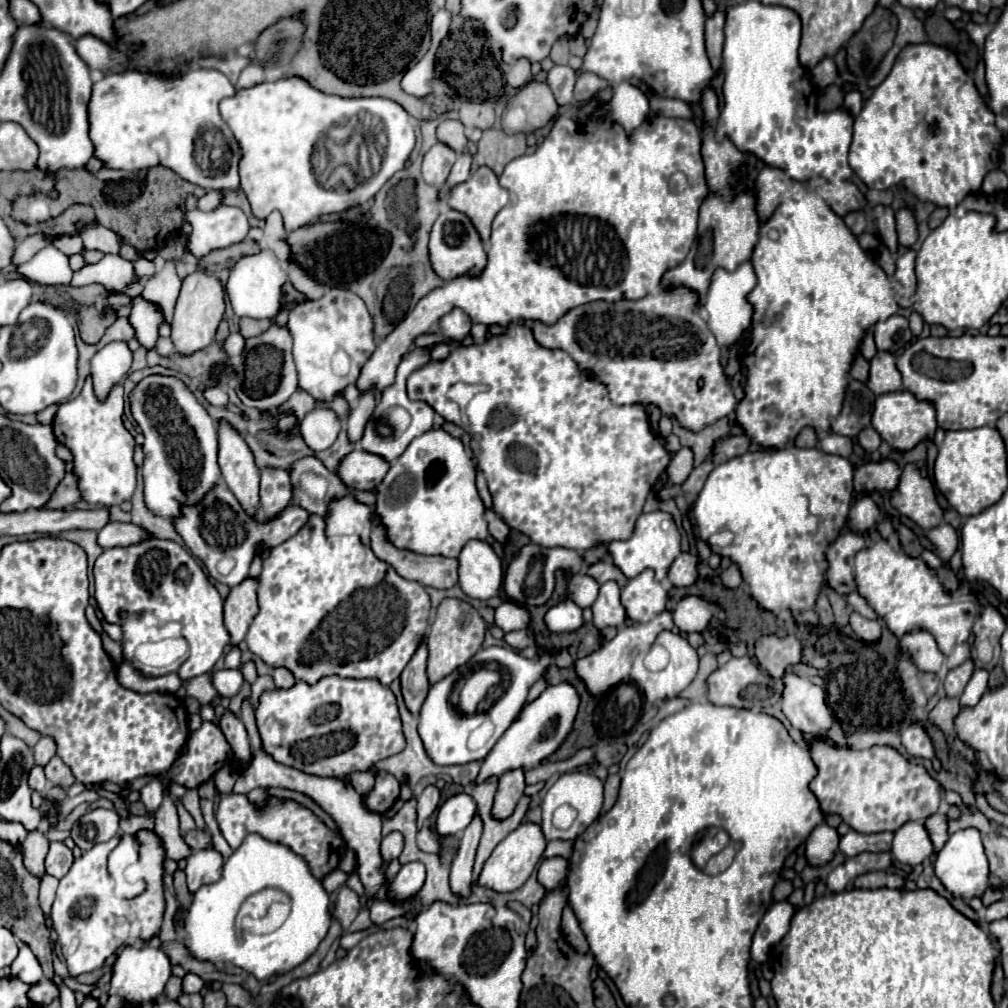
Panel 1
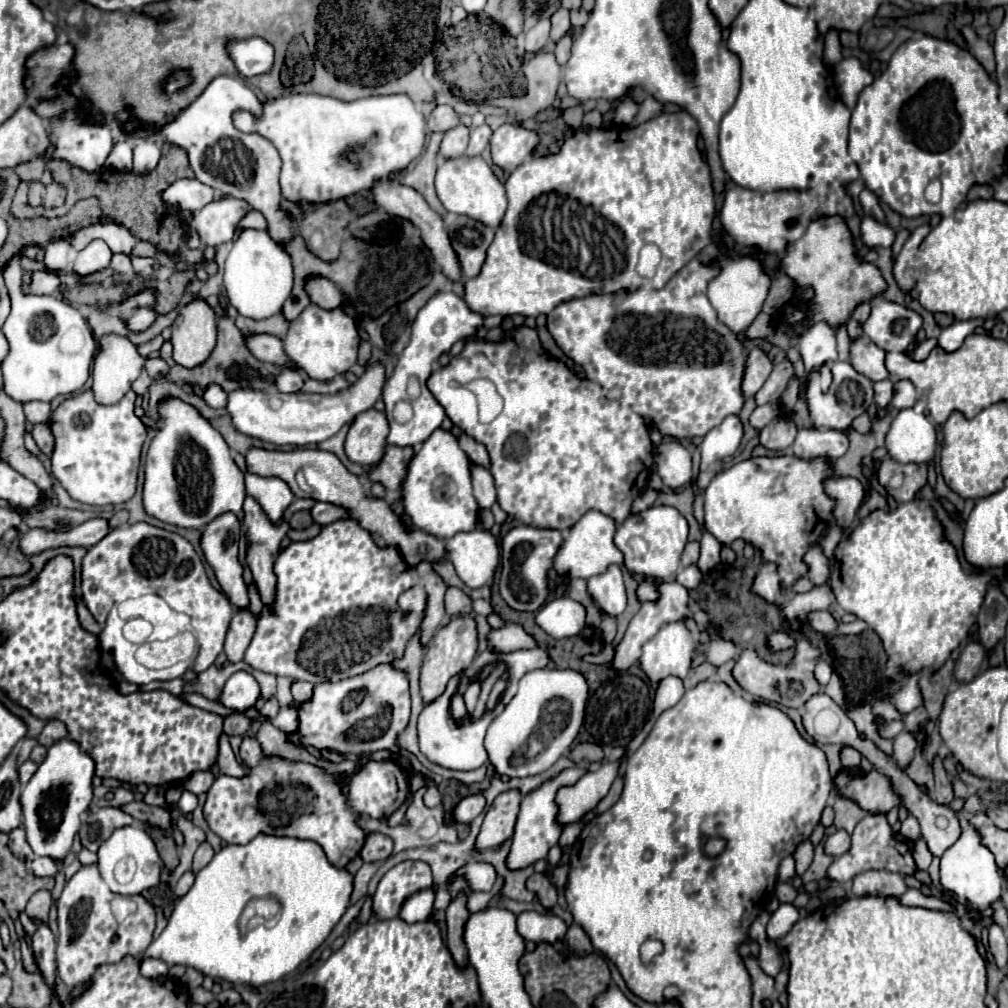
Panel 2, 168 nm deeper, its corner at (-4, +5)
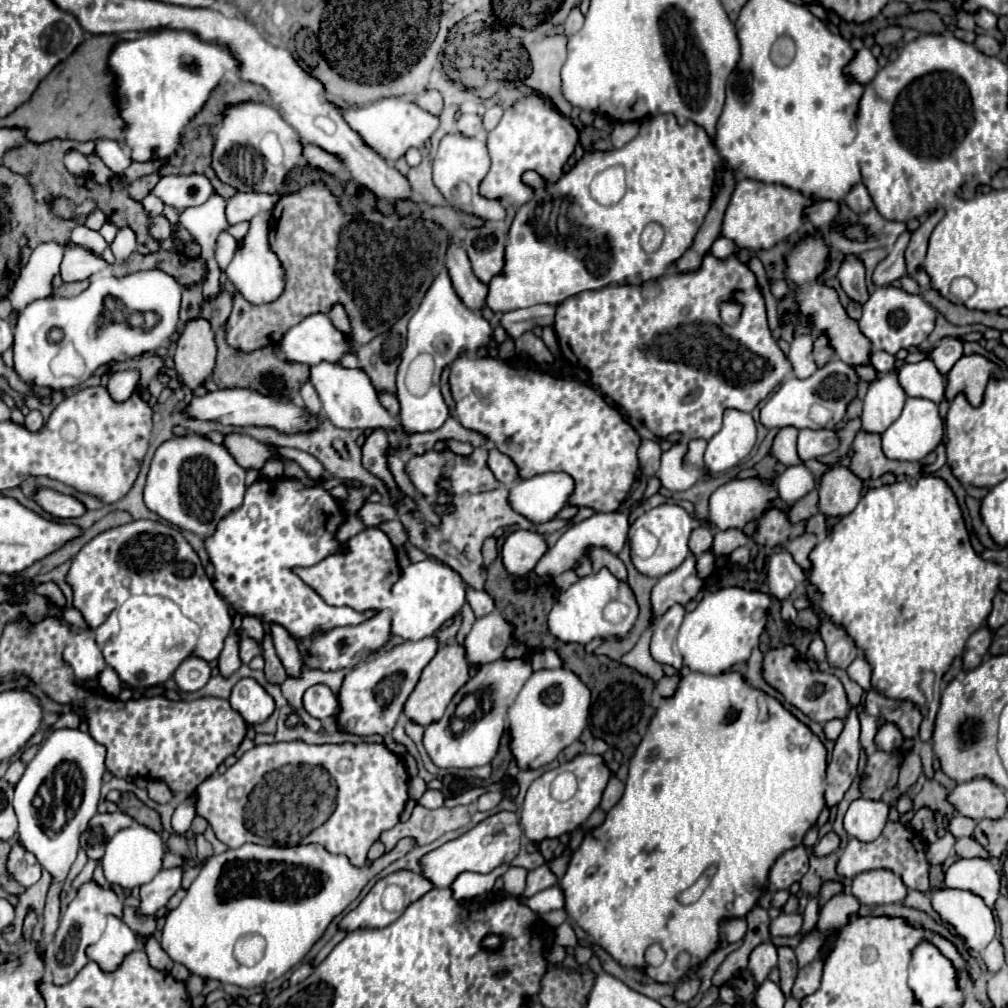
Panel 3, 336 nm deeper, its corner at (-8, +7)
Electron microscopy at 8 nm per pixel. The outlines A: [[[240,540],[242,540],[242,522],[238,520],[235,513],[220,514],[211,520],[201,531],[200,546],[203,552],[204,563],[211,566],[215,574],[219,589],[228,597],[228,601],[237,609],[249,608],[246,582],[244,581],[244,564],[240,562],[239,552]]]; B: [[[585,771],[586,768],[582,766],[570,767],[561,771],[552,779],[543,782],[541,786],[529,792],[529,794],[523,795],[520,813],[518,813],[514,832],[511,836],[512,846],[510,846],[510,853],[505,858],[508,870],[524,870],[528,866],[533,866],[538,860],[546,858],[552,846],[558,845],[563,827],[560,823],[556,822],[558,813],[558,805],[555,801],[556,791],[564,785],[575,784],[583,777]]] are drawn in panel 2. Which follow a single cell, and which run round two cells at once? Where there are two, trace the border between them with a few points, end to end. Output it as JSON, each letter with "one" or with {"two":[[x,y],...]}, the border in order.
{"A":"one","B":"one"}

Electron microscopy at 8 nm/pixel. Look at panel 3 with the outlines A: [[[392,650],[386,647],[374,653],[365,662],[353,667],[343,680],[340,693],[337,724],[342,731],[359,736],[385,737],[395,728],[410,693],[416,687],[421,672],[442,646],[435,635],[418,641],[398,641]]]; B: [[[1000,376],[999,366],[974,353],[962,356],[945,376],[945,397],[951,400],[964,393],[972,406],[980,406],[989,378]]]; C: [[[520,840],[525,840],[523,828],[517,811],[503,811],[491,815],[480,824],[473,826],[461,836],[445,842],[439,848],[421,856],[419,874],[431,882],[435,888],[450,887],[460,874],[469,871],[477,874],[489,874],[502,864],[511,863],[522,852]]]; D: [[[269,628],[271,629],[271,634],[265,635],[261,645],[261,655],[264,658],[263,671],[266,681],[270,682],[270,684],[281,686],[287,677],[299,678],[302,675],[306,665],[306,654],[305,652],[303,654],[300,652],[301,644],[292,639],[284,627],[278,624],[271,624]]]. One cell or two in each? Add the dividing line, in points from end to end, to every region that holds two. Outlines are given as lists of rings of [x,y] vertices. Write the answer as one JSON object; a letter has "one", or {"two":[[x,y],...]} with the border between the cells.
{"A":"one","B":"one","C":"one","D":{"two":[[270,634],[274,651],[288,676]]}}

